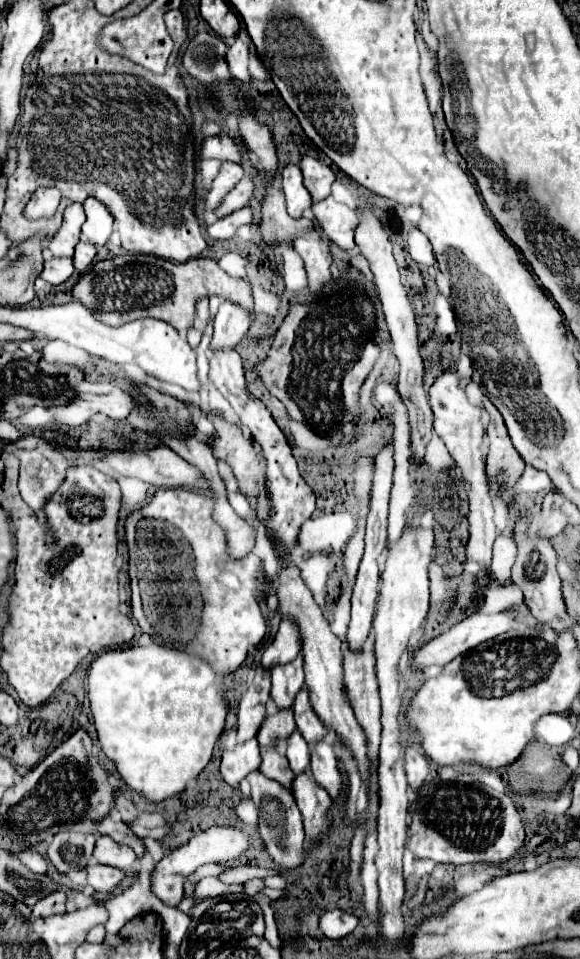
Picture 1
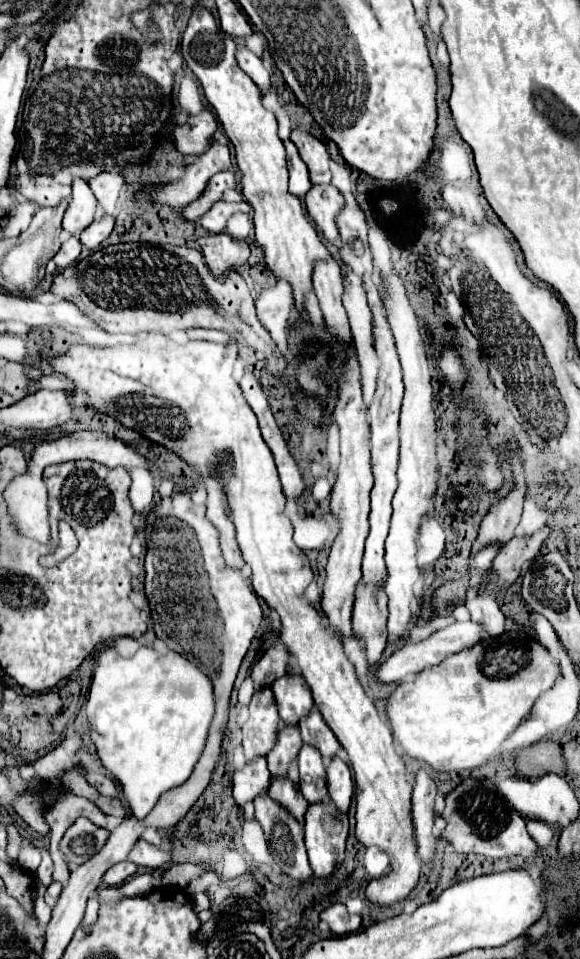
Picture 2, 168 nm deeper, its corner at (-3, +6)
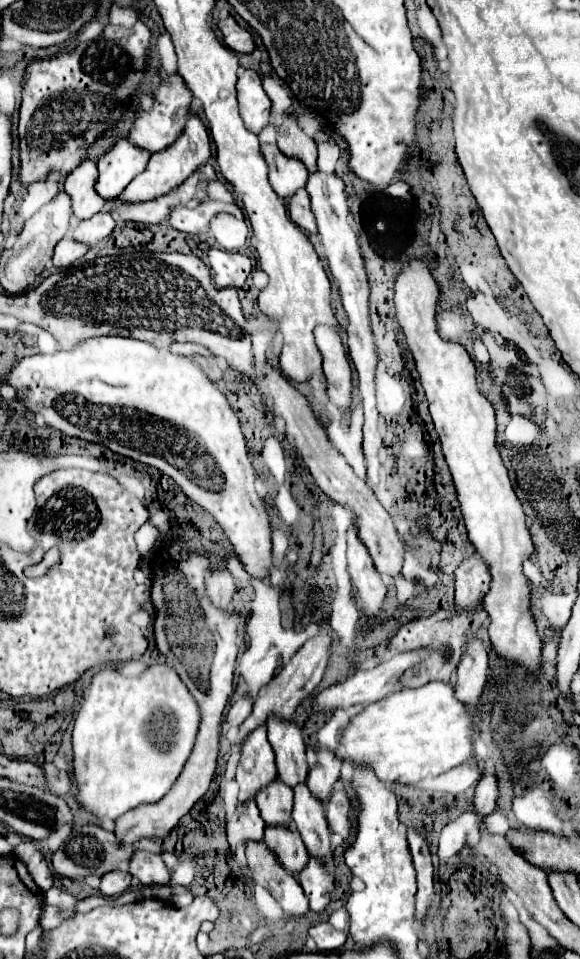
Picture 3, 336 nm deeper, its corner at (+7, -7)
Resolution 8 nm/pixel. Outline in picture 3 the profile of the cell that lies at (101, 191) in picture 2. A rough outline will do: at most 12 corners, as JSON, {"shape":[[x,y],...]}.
{"shape":[[128,140],[98,162],[96,194],[116,198],[150,154]]}

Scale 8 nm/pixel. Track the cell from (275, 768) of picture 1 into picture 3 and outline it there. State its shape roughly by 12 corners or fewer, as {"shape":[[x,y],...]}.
{"shape":[[266,826],[264,840],[280,864],[298,874],[308,850],[298,832]]}

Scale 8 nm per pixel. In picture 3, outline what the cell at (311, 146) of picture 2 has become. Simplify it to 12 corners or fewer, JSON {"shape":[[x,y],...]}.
{"shape":[[294,118],[278,130],[278,148],[300,160],[310,174],[316,168],[316,144]]}

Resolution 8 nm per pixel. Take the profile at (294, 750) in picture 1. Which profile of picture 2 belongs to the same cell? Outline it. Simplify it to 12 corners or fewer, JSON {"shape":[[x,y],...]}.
{"shape":[[304,745],[298,789],[310,805],[328,797],[326,767]]}

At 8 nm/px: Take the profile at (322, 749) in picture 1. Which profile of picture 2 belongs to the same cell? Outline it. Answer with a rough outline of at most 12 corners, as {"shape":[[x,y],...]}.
{"shape":[[340,757],[328,763],[328,793],[348,813],[354,793],[350,767]]}

